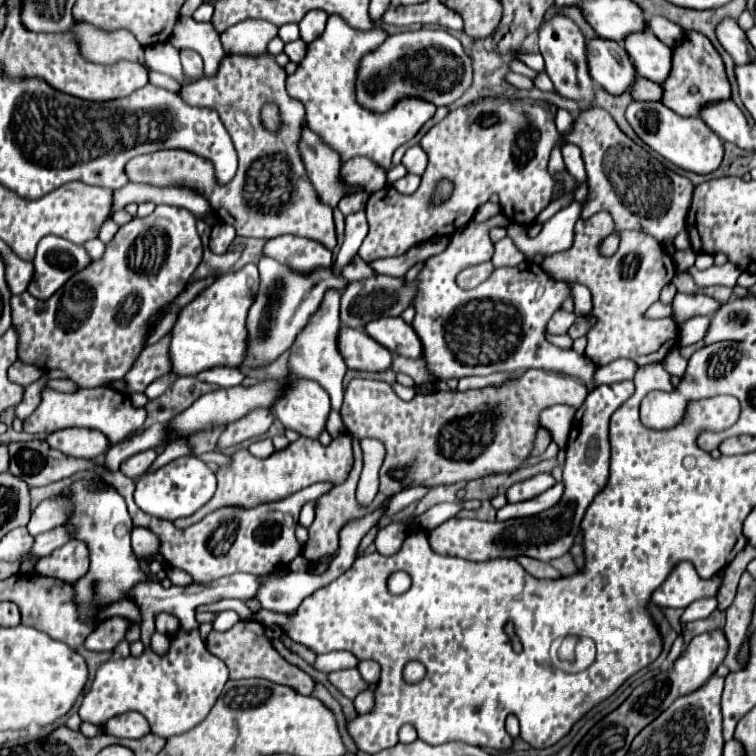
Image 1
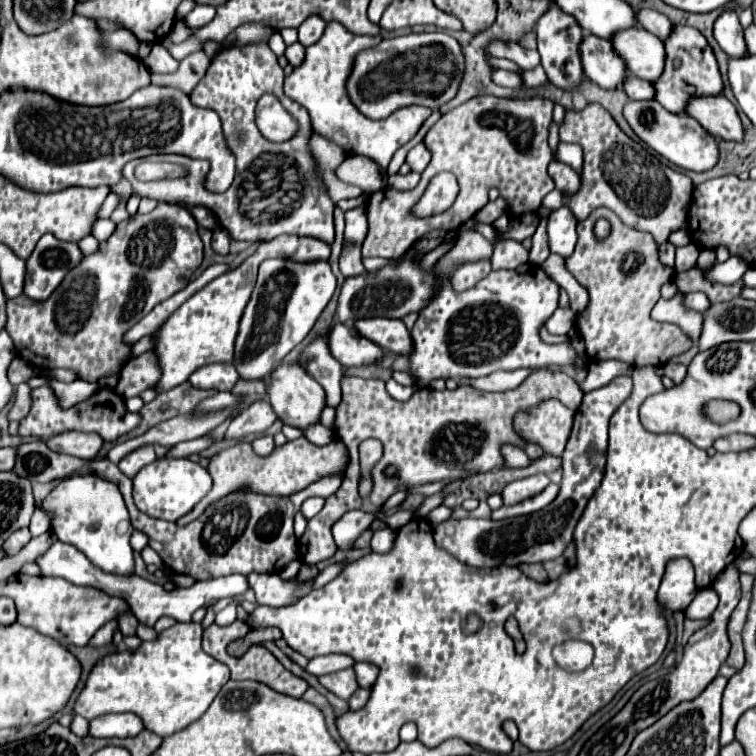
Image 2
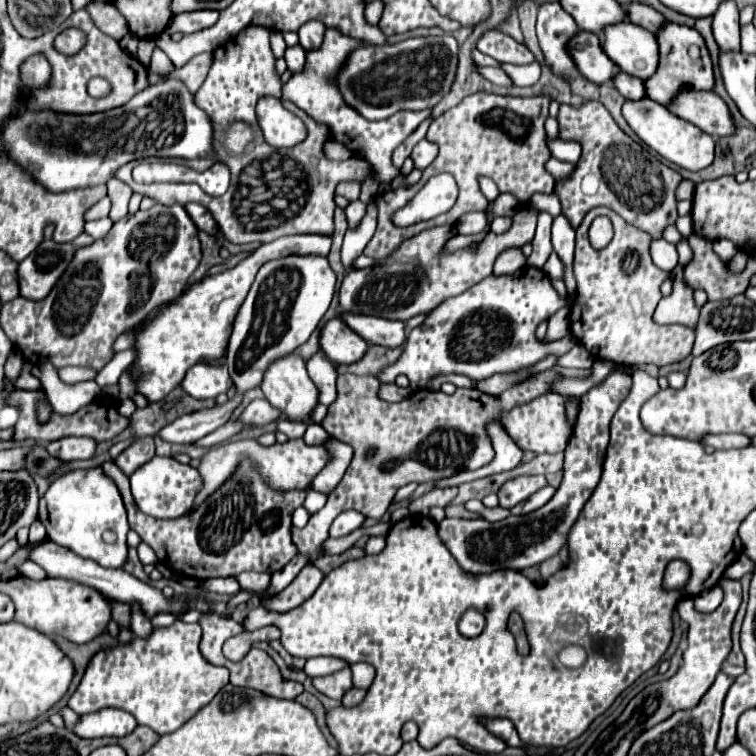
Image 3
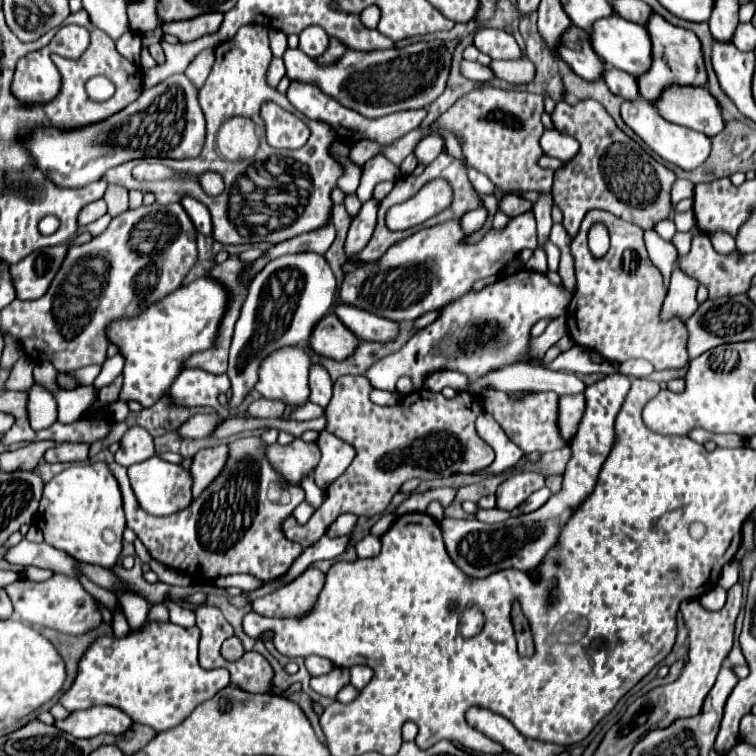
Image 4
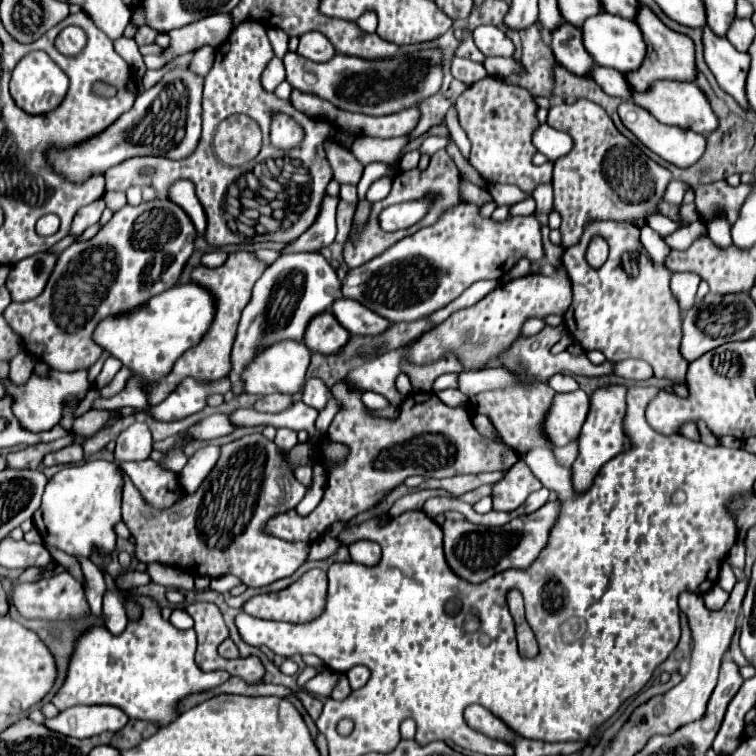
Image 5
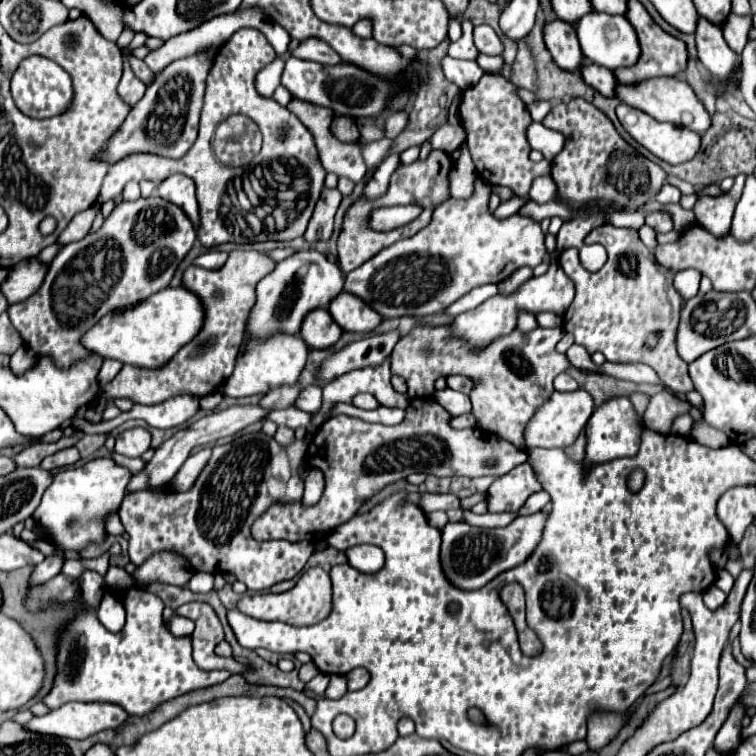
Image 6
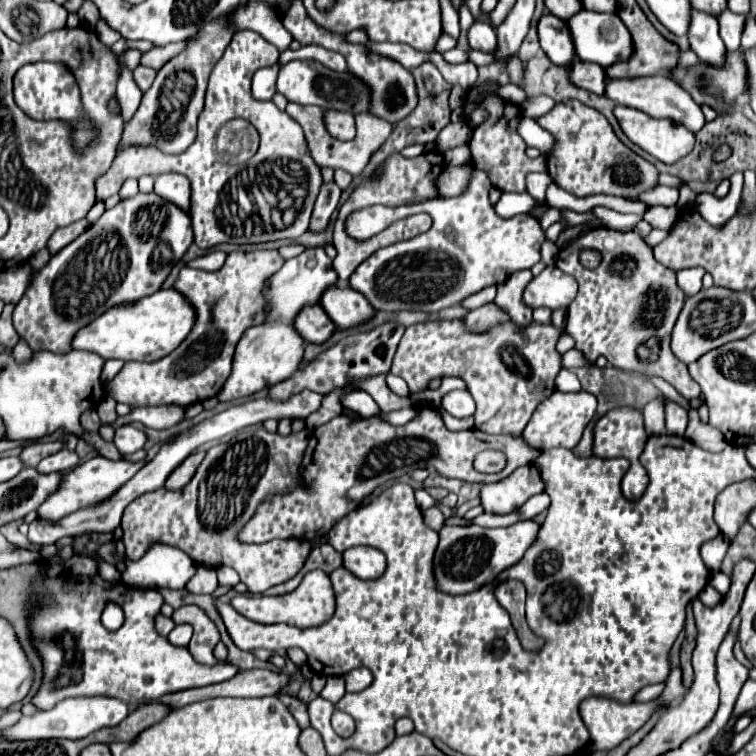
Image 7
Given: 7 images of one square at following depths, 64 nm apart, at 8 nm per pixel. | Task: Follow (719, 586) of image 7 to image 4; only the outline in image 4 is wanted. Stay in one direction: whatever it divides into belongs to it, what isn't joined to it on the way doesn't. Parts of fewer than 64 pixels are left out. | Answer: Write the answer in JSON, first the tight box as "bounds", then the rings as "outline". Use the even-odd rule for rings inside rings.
{"bounds":[718,562,740,590],"outline":[[[728,562],[728,564],[724,566],[724,572],[722,572],[718,584],[720,584],[724,590],[730,590],[730,588],[738,582],[738,570],[740,570],[740,568],[736,568],[736,562]]]}

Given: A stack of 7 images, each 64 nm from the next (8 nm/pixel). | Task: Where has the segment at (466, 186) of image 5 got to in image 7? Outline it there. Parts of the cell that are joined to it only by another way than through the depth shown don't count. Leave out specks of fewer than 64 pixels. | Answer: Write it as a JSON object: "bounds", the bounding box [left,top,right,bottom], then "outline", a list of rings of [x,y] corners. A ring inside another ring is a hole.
{"bounds":[438,164,470,198],"outline":[[[462,164],[462,166],[448,166],[448,168],[440,174],[440,180],[438,180],[438,194],[440,194],[442,198],[460,194],[460,192],[466,188],[468,178],[470,178],[470,174],[468,174],[468,164]]]}

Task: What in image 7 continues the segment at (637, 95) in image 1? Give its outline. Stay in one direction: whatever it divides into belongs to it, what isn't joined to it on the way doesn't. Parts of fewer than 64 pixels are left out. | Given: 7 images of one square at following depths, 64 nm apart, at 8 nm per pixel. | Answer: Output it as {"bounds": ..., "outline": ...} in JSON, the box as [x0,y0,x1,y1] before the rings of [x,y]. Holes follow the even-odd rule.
{"bounds":[568,60,606,94],"outline":[[[572,60],[572,64],[568,66],[568,80],[570,84],[594,92],[594,94],[604,94],[604,82],[606,82],[606,74],[604,68],[600,68],[598,64],[588,64],[582,60]]]}

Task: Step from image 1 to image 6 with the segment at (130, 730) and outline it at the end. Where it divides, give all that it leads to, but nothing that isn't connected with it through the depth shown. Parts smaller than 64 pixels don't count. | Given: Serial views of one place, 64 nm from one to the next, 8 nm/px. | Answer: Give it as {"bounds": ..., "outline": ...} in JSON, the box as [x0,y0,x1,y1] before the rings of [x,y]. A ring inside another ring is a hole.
{"bounds":[24,702,128,740],"outline":[[[72,702],[72,704],[62,704],[56,710],[50,710],[44,716],[34,716],[30,722],[24,724],[28,732],[34,734],[44,734],[44,736],[60,736],[60,738],[72,738],[72,740],[84,740],[92,734],[98,734],[106,728],[118,728],[124,724],[128,714],[124,708],[118,704],[108,704],[108,702]]]}

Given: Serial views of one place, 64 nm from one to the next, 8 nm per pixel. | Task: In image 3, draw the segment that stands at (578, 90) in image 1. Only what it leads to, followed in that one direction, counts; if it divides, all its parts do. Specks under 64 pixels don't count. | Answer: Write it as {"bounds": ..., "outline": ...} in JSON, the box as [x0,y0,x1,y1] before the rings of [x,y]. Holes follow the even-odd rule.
{"bounds":[536,2,578,76],"outline":[[[544,2],[538,10],[536,32],[546,64],[554,70],[554,74],[566,76],[566,72],[574,68],[574,62],[566,50],[568,40],[578,32],[574,18],[562,10],[560,2]]]}

